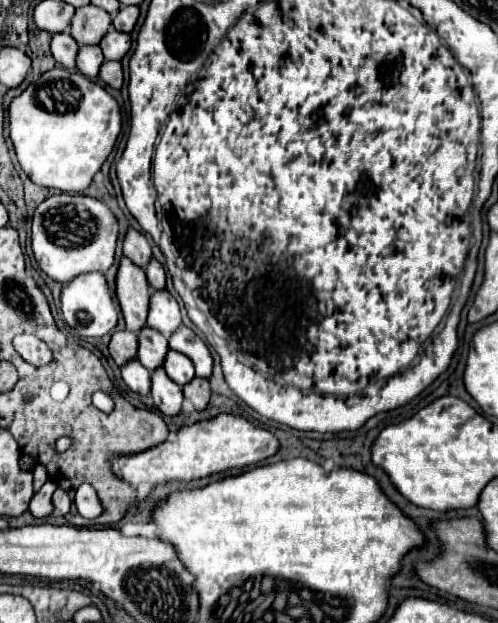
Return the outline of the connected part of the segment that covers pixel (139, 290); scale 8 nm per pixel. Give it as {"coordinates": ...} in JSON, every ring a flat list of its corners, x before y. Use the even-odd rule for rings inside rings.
{"coordinates":[[122,257,118,269,116,293,122,307,122,315,126,319,126,329,138,333,146,325,146,317,150,309,150,287,146,273,140,267,128,263,126,257]]}

